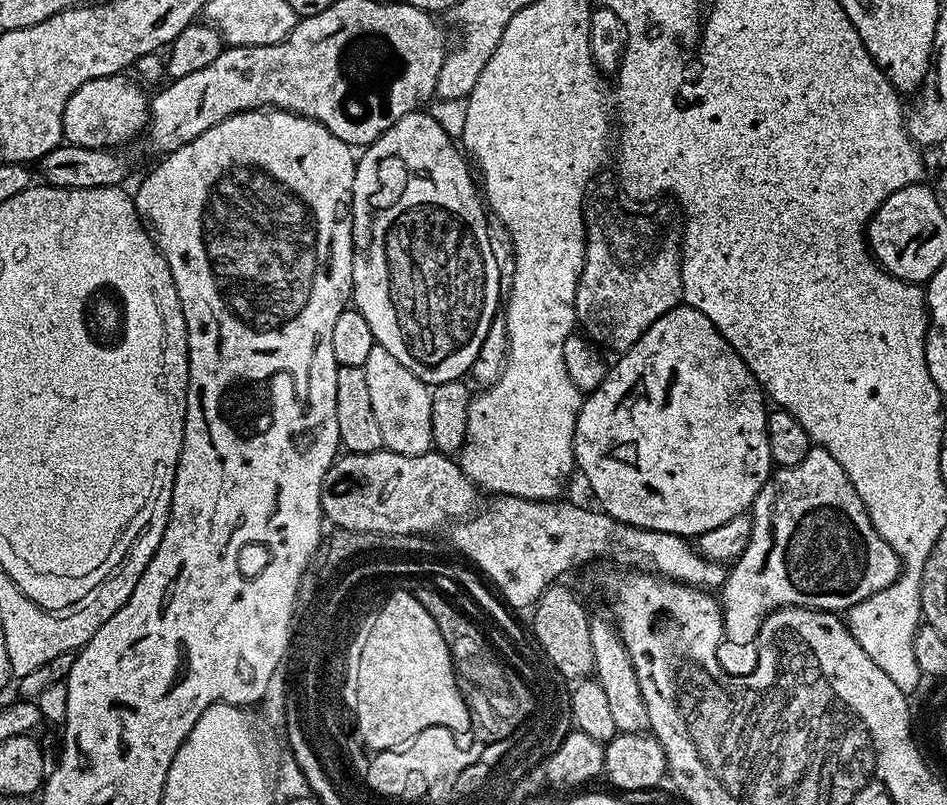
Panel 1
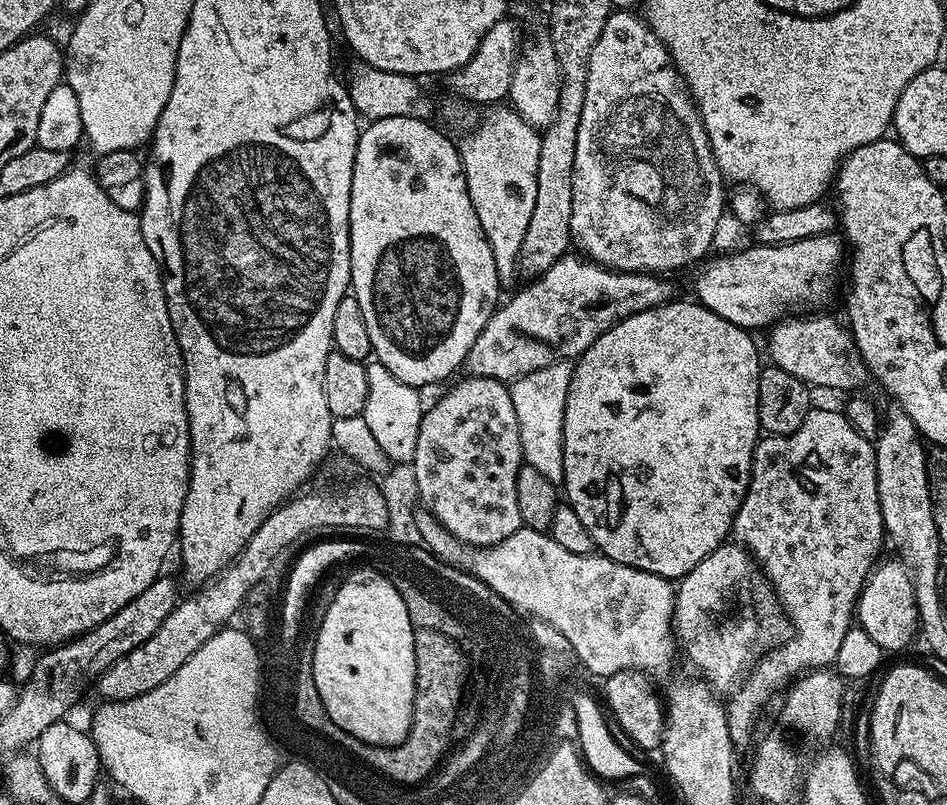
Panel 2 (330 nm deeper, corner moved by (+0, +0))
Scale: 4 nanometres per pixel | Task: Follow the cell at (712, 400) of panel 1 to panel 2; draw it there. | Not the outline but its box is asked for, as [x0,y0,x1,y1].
[562,298,762,582]

